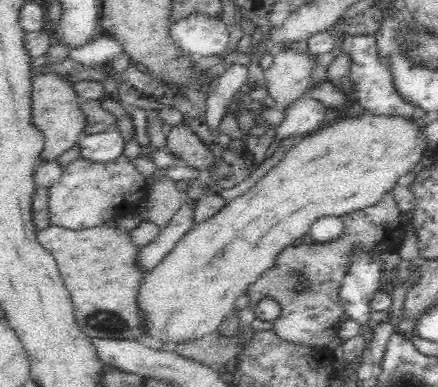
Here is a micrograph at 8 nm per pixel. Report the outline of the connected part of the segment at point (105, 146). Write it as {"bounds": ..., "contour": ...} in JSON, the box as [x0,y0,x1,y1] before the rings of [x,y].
{"bounds":[75,129,124,162],"contour":[[[115,129],[96,134],[83,134],[75,145],[79,150],[79,158],[90,162],[112,162],[122,156],[124,140]]]}

